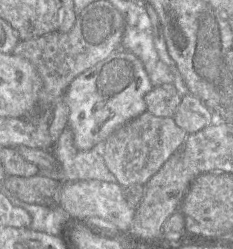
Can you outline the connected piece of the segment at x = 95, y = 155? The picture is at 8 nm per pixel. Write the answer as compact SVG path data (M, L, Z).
M66 126L51 151L58 161L56 171L41 171L61 182L78 180L100 180L116 183L116 177L106 167L104 161L105 142L102 141L90 150L82 151L74 145L71 129Z

